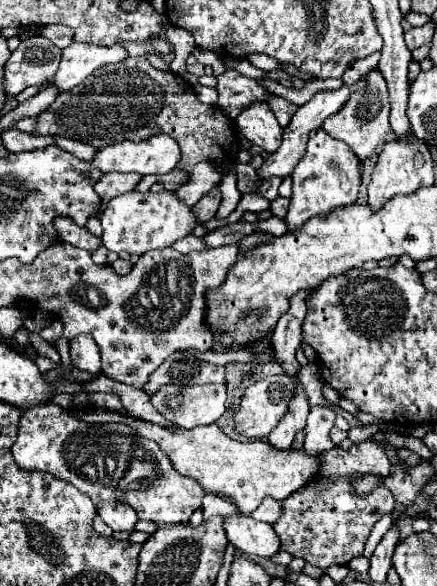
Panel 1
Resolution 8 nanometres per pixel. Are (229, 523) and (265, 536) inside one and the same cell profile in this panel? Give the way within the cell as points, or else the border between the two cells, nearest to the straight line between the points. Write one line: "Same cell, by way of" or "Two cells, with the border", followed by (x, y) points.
Same cell, by way of (259, 545)

